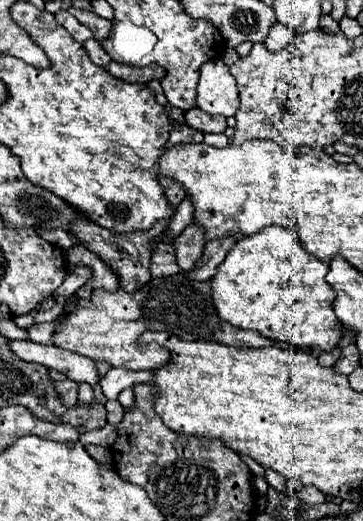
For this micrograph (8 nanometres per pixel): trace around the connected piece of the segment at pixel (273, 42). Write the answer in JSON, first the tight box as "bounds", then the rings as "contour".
{"bounds":[265,23,293,51],"contour":[[[275,23],[275,27],[271,27],[271,31],[269,31],[269,35],[267,35],[267,39],[265,39],[265,47],[269,49],[269,51],[283,51],[289,43],[291,43],[291,39],[293,39],[293,31],[287,27],[287,25],[283,25],[283,23]]]}

